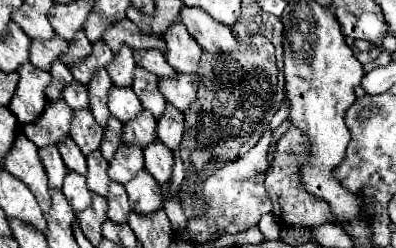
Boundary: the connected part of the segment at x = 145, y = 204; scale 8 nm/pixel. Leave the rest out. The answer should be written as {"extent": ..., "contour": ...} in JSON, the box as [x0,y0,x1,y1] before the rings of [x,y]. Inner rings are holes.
{"extent":[125,170,161,214],"contour":[[[141,170],[131,182],[125,184],[131,208],[137,214],[151,214],[161,208],[161,186],[147,174],[147,170]]]}

